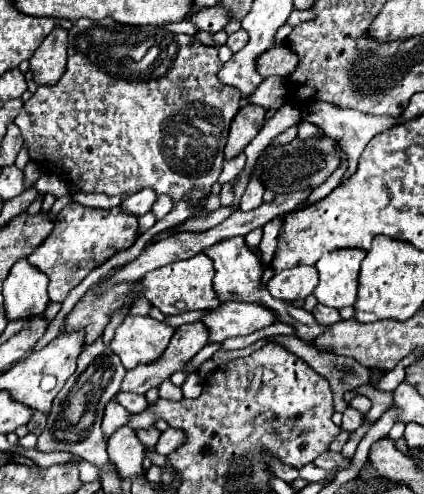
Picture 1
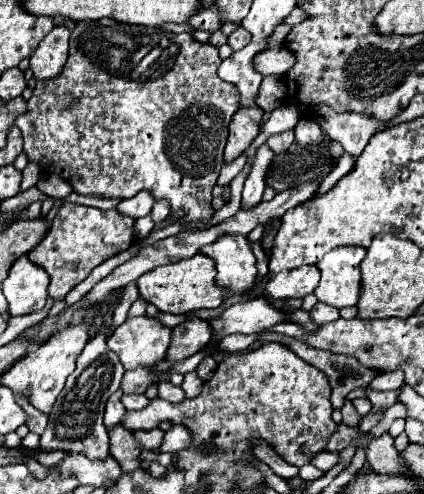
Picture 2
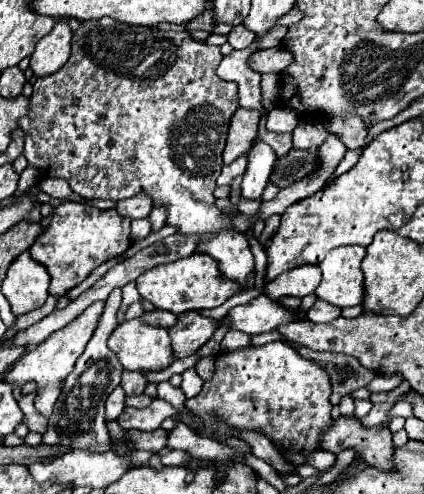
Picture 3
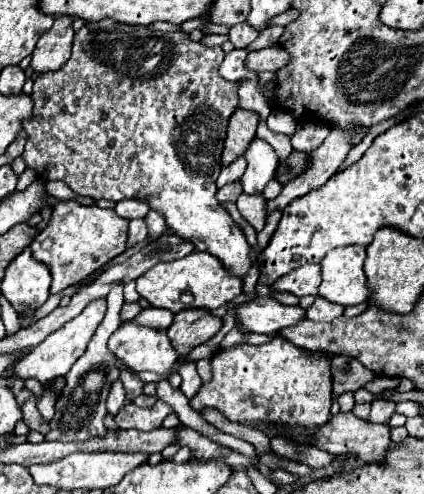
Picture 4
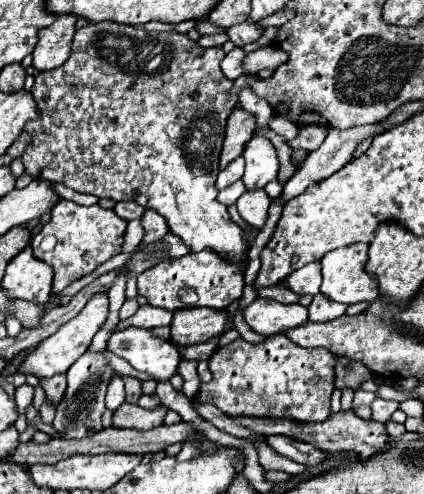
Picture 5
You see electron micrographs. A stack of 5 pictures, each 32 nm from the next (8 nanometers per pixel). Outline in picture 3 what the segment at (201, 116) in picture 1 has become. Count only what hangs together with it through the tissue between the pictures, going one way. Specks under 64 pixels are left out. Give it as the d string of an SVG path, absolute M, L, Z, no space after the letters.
M102 18L102 20L90 20L82 22L82 26L74 32L72 36L72 56L70 60L50 76L36 78L34 82L34 92L30 96L30 114L20 118L20 128L26 132L26 146L24 146L24 156L30 166L34 166L42 178L62 178L70 184L72 192L82 196L82 198L104 198L104 200L124 200L132 198L138 194L146 194L152 198L152 204L156 208L166 210L166 224L176 226L180 234L184 236L204 236L212 234L208 242L198 244L198 252L206 252L212 258L218 260L220 272L224 278L234 278L240 286L246 284L248 276L254 272L254 256L250 252L248 240L242 232L232 228L232 218L224 216L224 212L216 206L214 198L214 188L216 188L216 178L222 170L222 150L226 142L226 132L228 132L228 122L230 116L238 108L238 86L232 82L224 82L218 78L216 68L222 62L222 52L218 46L208 46L204 42L194 42L188 32L162 32L156 28L148 26L130 26L130 24L120 24L112 18Z

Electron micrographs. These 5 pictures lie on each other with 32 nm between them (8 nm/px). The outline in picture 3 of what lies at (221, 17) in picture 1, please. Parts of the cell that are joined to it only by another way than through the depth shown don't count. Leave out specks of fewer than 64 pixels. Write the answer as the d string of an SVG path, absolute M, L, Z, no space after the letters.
M206 8L200 16L196 16L194 20L190 20L188 24L184 24L184 28L188 32L192 32L192 30L206 30L206 32L210 32L212 26L214 26L214 22L212 22L212 10L210 8Z

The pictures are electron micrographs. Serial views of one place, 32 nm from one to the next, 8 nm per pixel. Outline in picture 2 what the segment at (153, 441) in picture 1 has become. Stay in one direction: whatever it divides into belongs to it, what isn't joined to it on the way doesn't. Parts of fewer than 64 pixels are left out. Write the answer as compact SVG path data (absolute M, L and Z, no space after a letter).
M154 428L154 430L150 430L150 432L136 430L136 432L132 432L132 434L134 434L136 442L138 442L144 450L154 450L154 452L160 450L162 440L164 440L164 432L162 432L160 428Z

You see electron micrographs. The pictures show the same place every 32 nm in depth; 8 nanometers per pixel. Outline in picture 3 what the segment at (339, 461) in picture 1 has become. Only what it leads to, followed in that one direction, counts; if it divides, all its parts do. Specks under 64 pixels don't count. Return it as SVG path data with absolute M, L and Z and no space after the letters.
M312 450L312 452L306 454L306 462L310 466L314 466L316 470L324 470L324 468L328 468L336 462L336 456L326 452L326 450Z

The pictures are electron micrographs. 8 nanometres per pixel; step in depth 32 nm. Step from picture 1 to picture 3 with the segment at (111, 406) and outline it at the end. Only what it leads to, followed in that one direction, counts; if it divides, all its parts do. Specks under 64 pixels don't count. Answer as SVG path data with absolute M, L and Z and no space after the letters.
M116 386L106 400L106 418L108 420L116 420L120 416L120 412L124 410L124 398L126 398L126 394L124 394L122 386Z

